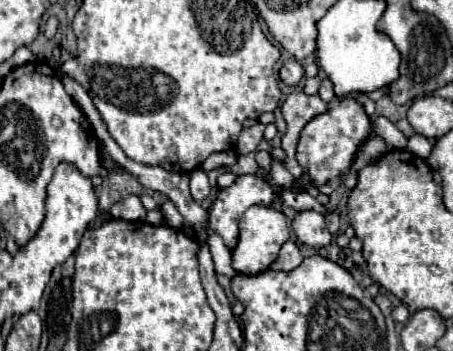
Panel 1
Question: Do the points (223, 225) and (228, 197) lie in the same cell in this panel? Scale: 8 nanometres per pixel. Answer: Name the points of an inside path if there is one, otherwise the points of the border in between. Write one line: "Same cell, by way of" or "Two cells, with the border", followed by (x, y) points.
Same cell, by way of (229, 214)

